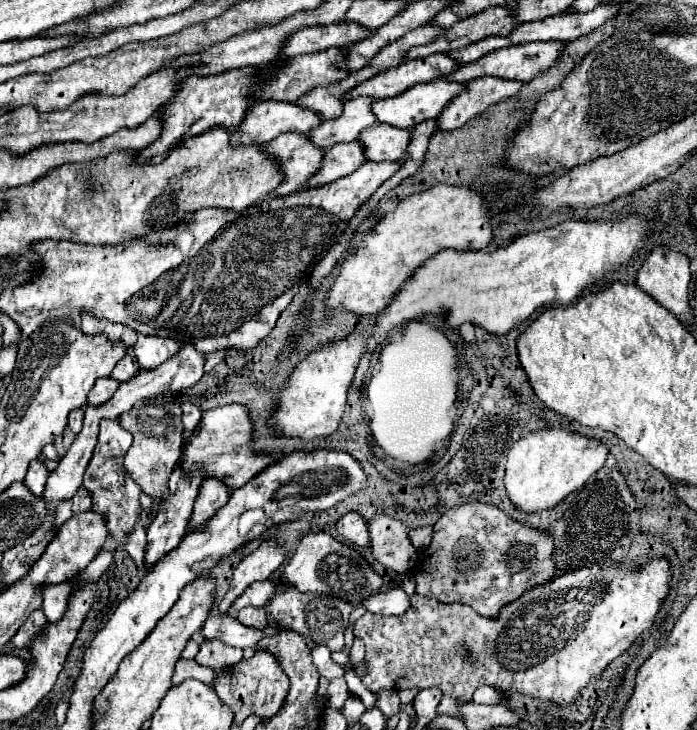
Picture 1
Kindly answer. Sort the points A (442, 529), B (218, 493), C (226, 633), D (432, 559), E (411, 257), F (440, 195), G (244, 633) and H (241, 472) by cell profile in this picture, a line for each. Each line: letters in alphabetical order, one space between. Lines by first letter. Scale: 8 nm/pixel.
A D
B
C G
E F
H

